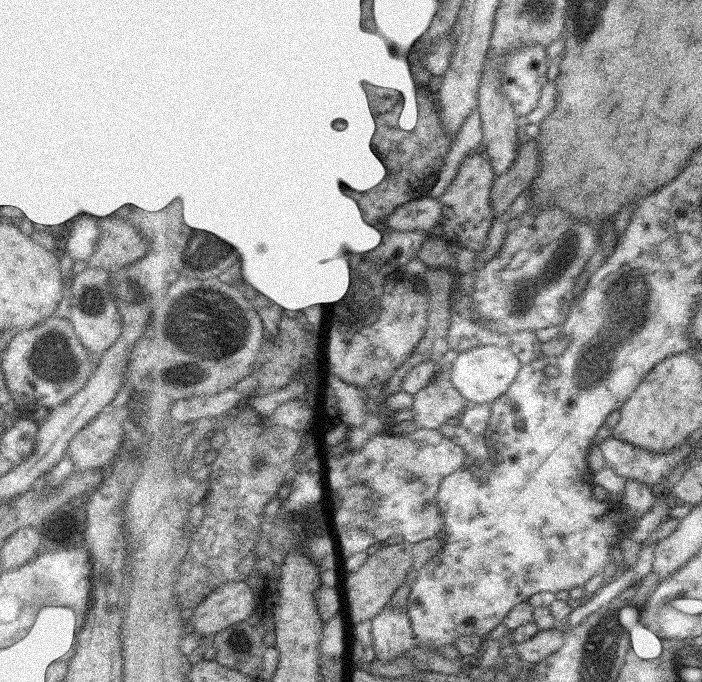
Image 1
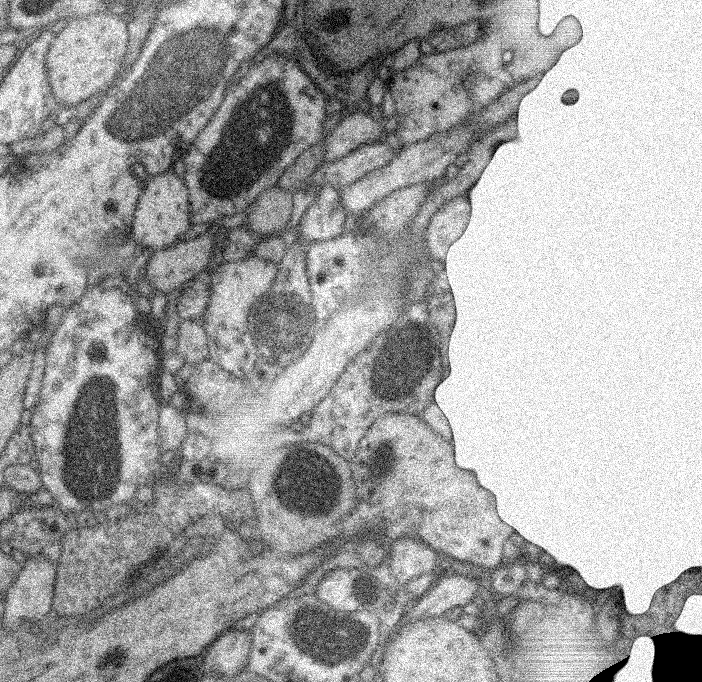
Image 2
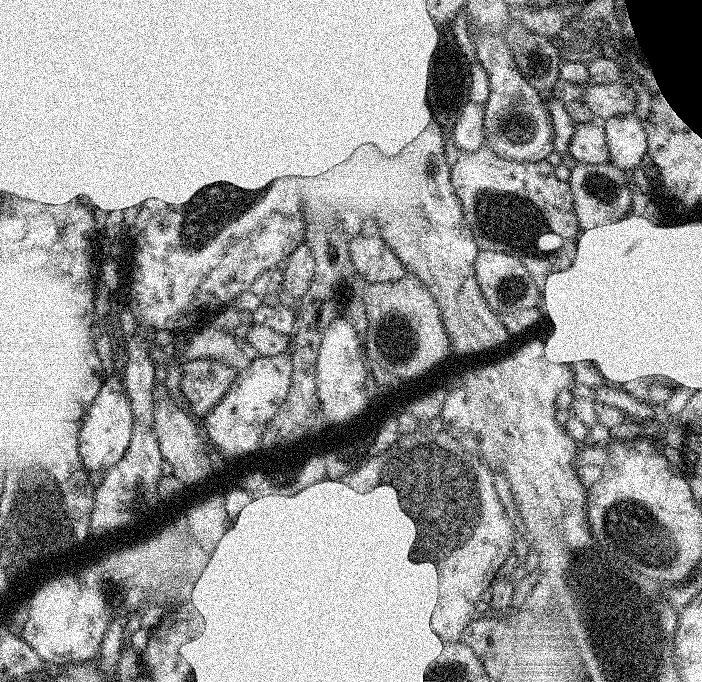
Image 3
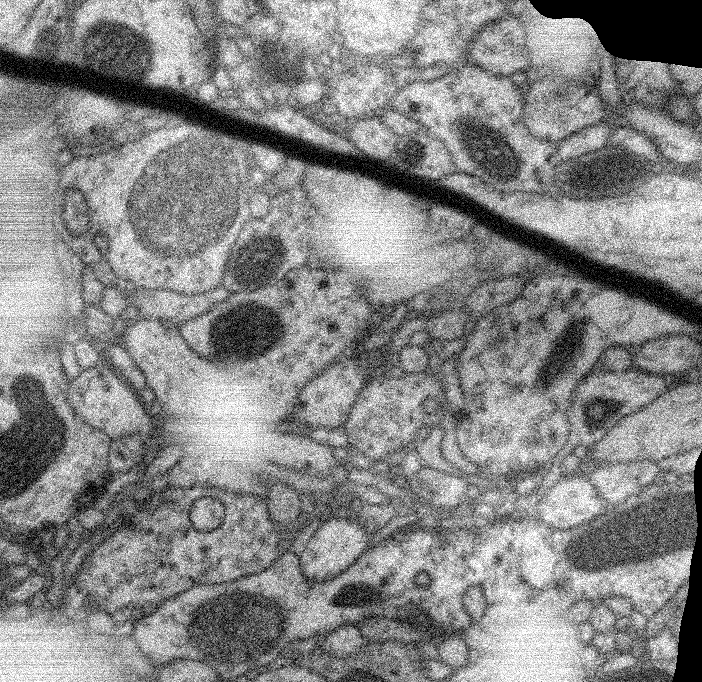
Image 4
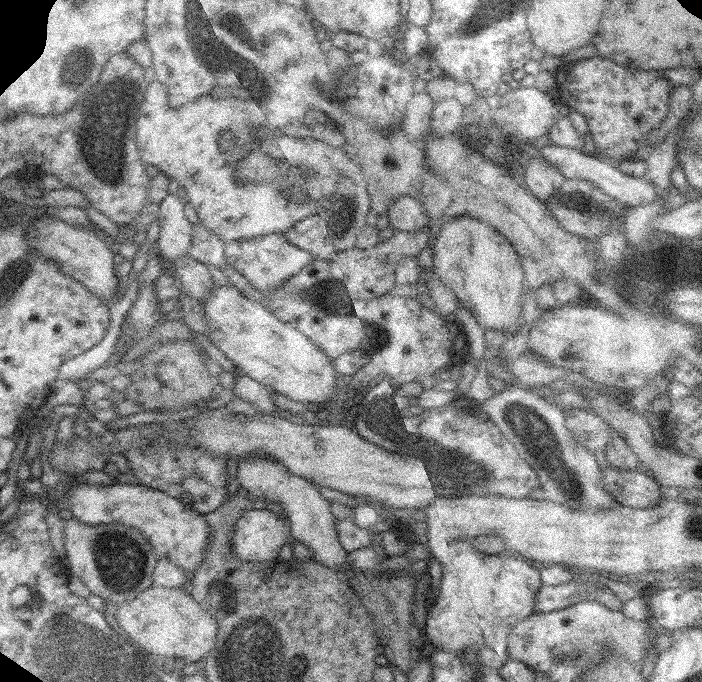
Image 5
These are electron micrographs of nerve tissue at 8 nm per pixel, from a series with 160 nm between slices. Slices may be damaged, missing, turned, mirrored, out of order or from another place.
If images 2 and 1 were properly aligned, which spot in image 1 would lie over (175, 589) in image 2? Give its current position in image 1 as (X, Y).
(159, 487)

